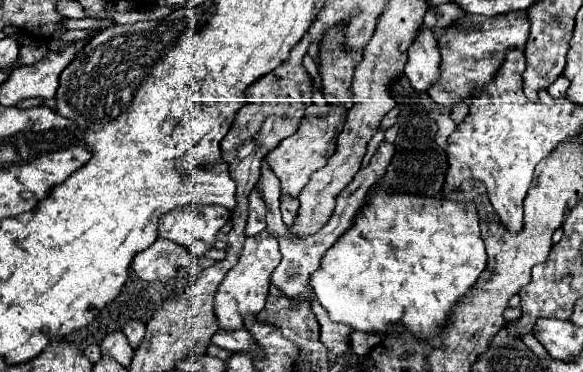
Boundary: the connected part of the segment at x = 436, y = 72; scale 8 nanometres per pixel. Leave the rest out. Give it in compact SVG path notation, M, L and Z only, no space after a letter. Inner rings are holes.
M419 29L407 53L405 75L419 93L427 93L441 75L441 55L433 31Z

